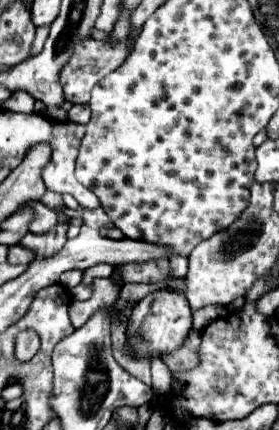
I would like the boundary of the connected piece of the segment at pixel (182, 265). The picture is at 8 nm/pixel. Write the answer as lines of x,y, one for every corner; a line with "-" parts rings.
185,257
170,258
170,276
173,278
184,278
188,271
188,260

